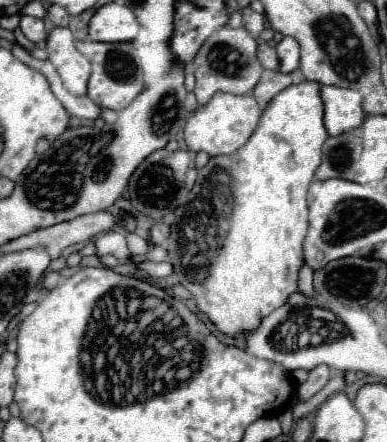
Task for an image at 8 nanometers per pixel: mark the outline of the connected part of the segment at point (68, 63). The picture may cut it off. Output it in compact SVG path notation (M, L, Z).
M53 28L53 32L47 38L47 54L49 62L59 72L65 88L71 94L83 96L87 88L87 78L91 74L91 64L81 52L77 52L75 38L69 28Z

